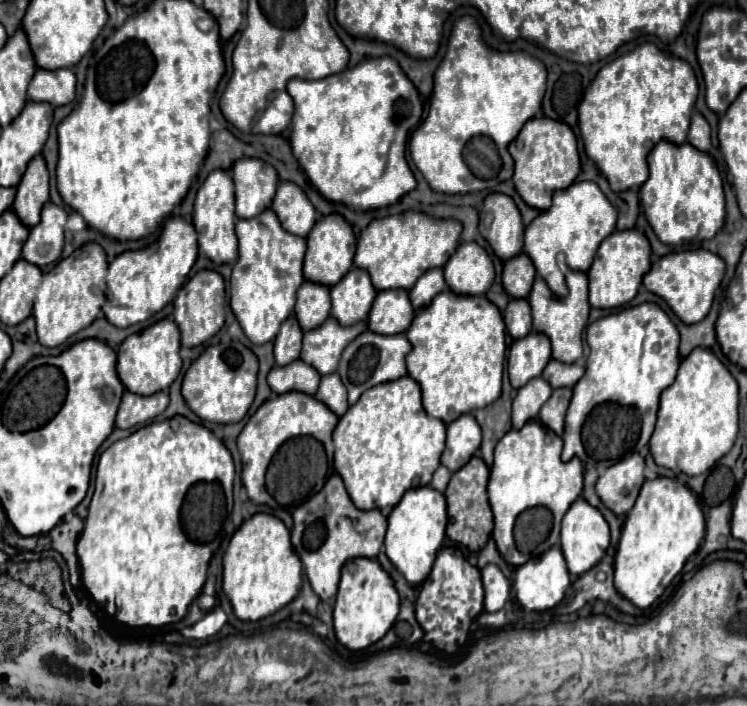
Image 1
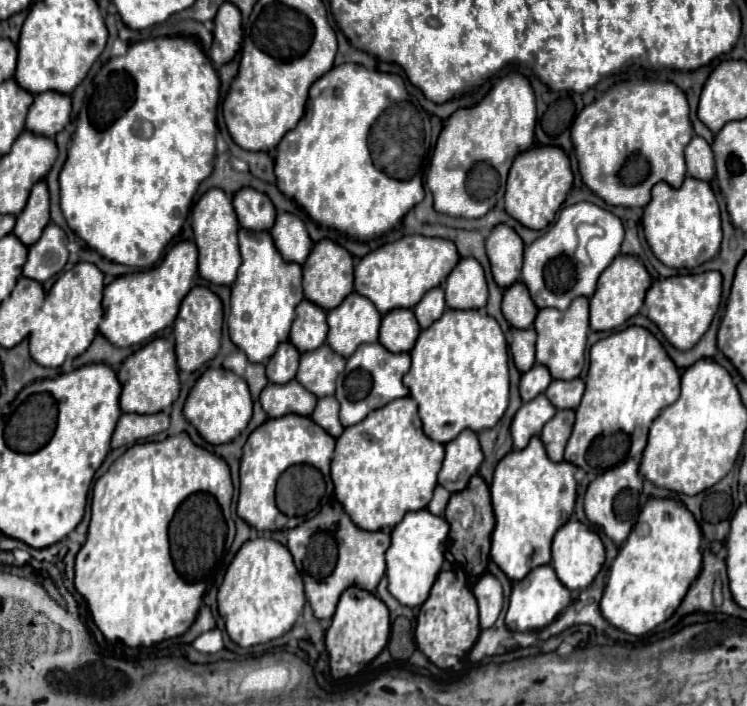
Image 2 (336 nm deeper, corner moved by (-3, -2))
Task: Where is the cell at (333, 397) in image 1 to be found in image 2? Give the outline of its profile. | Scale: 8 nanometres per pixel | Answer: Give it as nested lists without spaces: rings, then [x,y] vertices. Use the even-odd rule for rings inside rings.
[[[327,396],[327,398],[321,398],[311,414],[311,420],[315,424],[319,424],[327,434],[331,434],[333,438],[341,436],[343,432],[343,426],[339,422],[339,402],[335,402],[333,396]]]

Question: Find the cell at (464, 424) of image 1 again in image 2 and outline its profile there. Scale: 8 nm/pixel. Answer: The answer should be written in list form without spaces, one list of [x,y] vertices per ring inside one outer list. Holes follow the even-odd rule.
[[[463,430],[455,442],[447,442],[443,468],[438,474],[438,484],[449,492],[461,492],[469,478],[477,474],[483,462],[483,452],[477,440],[477,434],[471,430]]]

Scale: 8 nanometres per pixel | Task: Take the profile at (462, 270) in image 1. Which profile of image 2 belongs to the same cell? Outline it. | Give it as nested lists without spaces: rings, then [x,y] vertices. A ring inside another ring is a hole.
[[[461,258],[445,282],[447,306],[453,310],[477,310],[487,304],[487,282],[475,258]]]

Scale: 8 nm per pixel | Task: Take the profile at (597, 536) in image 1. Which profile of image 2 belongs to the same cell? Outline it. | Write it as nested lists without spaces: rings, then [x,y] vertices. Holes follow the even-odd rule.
[[[571,518],[565,526],[561,526],[553,538],[553,556],[551,556],[551,566],[559,578],[559,582],[569,588],[569,590],[585,590],[597,572],[601,570],[605,562],[605,548],[601,544],[601,538],[589,530],[585,524],[579,520]]]

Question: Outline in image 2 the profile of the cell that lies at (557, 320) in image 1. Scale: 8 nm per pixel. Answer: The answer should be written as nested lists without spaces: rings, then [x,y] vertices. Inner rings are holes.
[[[575,298],[567,310],[539,310],[533,324],[537,332],[537,364],[549,368],[555,380],[573,380],[581,374],[585,364],[585,342],[589,332],[589,300]]]

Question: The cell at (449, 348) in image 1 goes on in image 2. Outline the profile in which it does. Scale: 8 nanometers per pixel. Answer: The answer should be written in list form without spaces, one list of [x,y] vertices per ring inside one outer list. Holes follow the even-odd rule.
[[[445,310],[443,316],[423,330],[411,350],[411,370],[405,374],[403,384],[409,388],[409,396],[419,406],[419,416],[423,420],[423,432],[439,442],[447,444],[459,436],[463,430],[481,432],[493,428],[507,410],[509,404],[509,354],[505,346],[505,336],[495,322],[481,310]]]

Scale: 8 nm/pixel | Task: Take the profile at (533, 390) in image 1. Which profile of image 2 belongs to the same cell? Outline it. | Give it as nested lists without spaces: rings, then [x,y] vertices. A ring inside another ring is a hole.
[[[541,394],[539,398],[533,398],[531,402],[523,404],[511,424],[511,436],[513,436],[513,448],[523,450],[527,442],[533,436],[541,434],[541,428],[555,416],[557,408],[547,402],[547,398]]]

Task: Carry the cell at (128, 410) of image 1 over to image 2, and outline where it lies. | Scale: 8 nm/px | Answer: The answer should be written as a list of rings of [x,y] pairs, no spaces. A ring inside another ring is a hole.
[[[121,414],[111,438],[111,448],[131,446],[137,440],[149,438],[169,428],[169,414]]]

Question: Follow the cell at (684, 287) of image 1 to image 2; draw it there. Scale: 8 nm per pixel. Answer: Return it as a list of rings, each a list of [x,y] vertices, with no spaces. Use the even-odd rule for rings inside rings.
[[[703,272],[653,282],[645,298],[645,306],[649,310],[647,316],[659,326],[659,330],[671,342],[673,348],[683,352],[691,350],[707,332],[721,302],[721,280],[723,278],[719,272]]]

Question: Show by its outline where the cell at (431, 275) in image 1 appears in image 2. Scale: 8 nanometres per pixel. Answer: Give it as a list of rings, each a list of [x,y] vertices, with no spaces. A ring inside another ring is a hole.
[[[437,286],[435,290],[429,290],[423,296],[423,302],[419,302],[419,306],[413,308],[413,312],[415,312],[415,318],[421,326],[421,330],[429,328],[445,312],[445,292],[443,292],[443,288]]]

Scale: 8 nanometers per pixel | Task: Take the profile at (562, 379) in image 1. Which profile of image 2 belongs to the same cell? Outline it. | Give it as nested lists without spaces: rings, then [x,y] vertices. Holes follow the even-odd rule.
[[[575,378],[569,382],[553,380],[545,396],[557,410],[575,410],[581,402],[583,392],[585,392],[585,382],[581,378]]]

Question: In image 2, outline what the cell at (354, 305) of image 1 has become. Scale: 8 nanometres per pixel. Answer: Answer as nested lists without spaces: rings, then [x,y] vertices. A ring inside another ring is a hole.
[[[351,292],[335,310],[327,312],[327,344],[343,358],[349,358],[357,346],[377,342],[381,314],[369,298]]]

